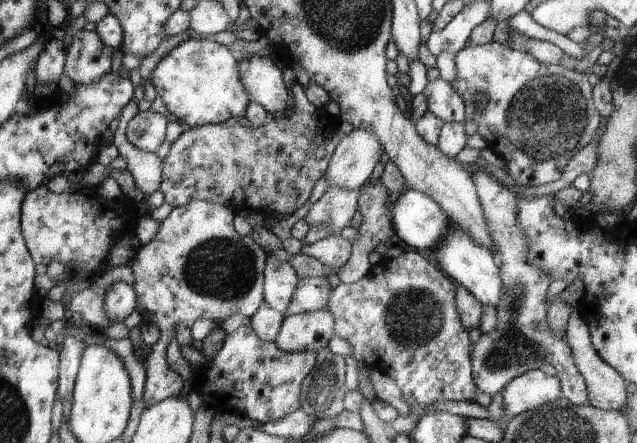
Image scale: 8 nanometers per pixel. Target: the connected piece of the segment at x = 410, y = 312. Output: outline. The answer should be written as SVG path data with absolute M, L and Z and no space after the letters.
M415 250L404 251L398 258L388 259L381 258L381 260L372 265L371 270L369 270L367 276L363 277L360 281L357 281L355 284L343 284L341 283L336 288L332 290L331 296L327 301L327 304L324 306L331 314L333 314L336 324L334 328L334 332L339 338L343 338L343 340L347 340L349 344L353 347L352 357L357 360L360 366L365 366L369 369L379 370L383 374L386 374L391 378L391 380L395 380L400 392L403 395L407 404L411 406L420 404L424 406L424 404L432 404L437 400L455 400L455 402L459 402L459 400L463 400L463 402L476 402L475 400L475 376L471 376L471 363L472 363L472 352L469 352L469 348L471 348L471 340L469 340L469 334L467 334L467 328L465 328L463 321L460 318L459 308L456 306L456 290L458 288L458 284L452 279L448 278L448 275L445 274L439 268L439 264L433 264L433 260L427 260L427 258L423 258L419 252L415 252Z

